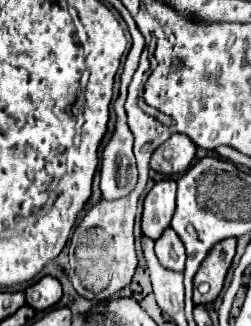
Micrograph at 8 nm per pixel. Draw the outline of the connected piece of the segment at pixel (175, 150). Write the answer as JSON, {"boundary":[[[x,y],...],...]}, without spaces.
{"boundary":[[[172,134],[152,156],[150,168],[162,174],[180,174],[184,172],[196,154],[196,144],[184,134]]]}

